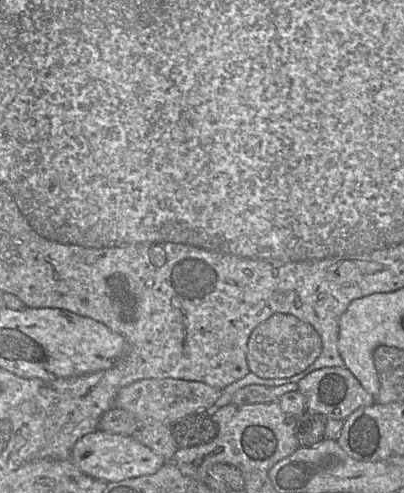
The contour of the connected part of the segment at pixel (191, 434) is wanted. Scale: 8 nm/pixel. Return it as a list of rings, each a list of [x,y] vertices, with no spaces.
[[[206,411],[185,416],[171,428],[178,448],[208,443],[218,434],[218,425]]]

